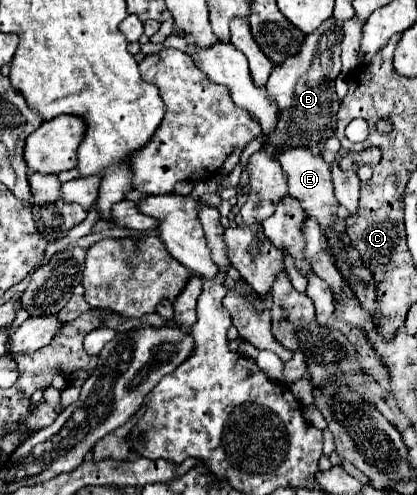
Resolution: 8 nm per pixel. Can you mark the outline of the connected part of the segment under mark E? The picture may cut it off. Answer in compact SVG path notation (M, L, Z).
M294 147L276 157L282 165L282 171L288 175L288 193L296 197L306 211L308 217L318 219L322 231L328 231L332 227L336 215L338 215L338 203L334 197L334 187L330 181L330 165L322 161L320 155L312 155L308 147Z

